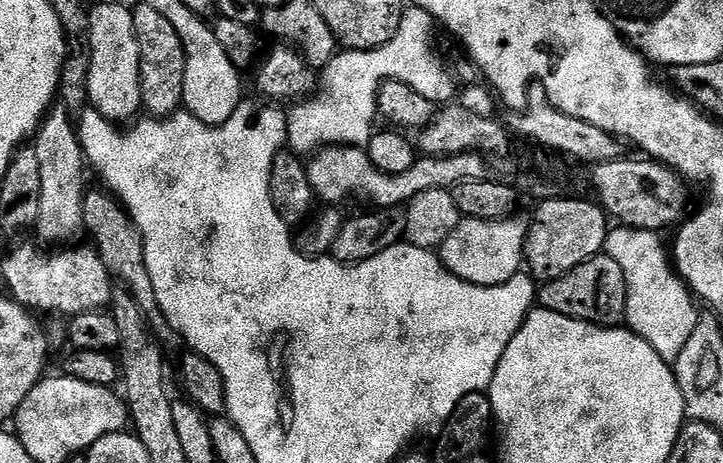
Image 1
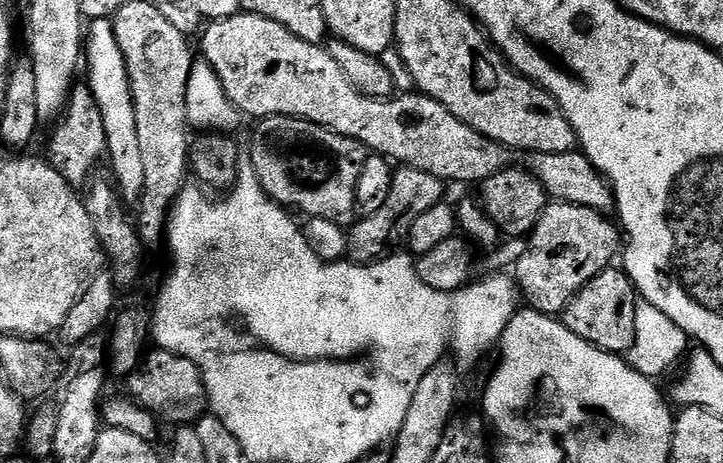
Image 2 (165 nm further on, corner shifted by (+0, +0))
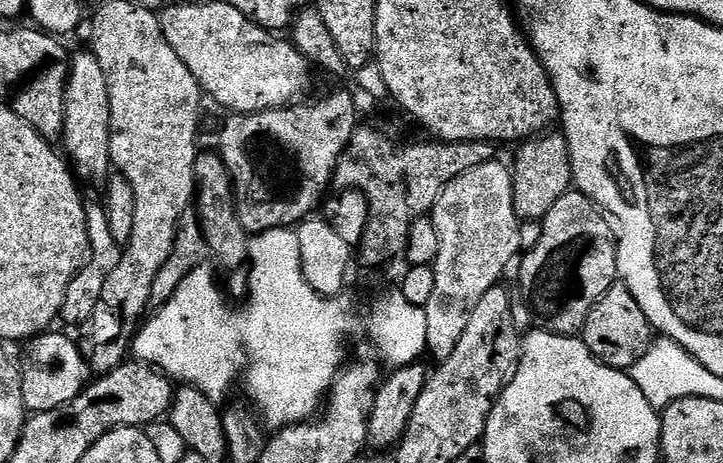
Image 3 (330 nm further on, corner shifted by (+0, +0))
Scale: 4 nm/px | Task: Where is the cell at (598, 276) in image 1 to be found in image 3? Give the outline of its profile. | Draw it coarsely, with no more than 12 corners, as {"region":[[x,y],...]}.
{"region":[[617,282],[584,323],[601,364],[631,370],[654,329]]}

